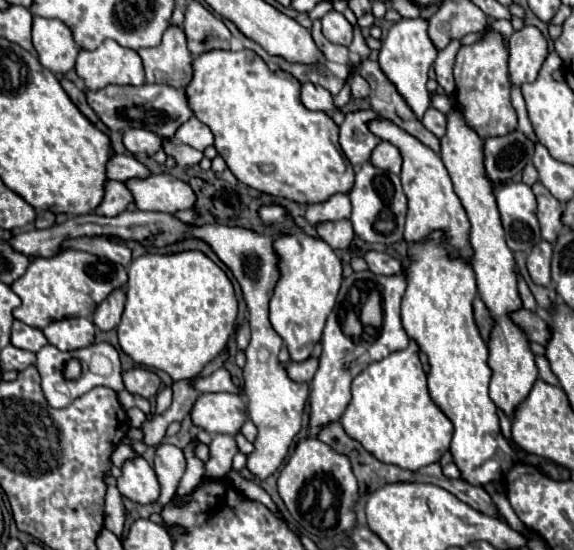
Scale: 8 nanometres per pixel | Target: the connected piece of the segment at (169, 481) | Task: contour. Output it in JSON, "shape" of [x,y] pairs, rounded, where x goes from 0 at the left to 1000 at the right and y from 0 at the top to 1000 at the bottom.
{"shape":[[[280,807],[270,822],[270,858],[280,880],[277,916],[291,916],[305,902],[305,876],[315,873],[322,858],[322,829],[312,815],[298,807]]]}

